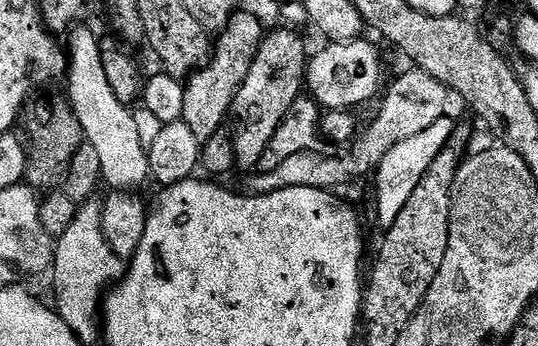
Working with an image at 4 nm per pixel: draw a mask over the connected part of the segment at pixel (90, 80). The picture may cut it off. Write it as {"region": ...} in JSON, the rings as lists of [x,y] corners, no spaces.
{"region":[[[79,25],[70,32],[71,47],[69,43],[69,66],[65,76],[67,83],[66,98],[69,100],[71,108],[75,111],[77,121],[81,121],[81,129],[86,142],[97,149],[101,156],[101,173],[103,183],[111,189],[139,189],[143,182],[148,182],[151,166],[147,160],[147,147],[143,135],[139,132],[139,123],[131,116],[132,108],[126,103],[117,101],[113,93],[113,88],[109,85],[109,80],[105,78],[105,69],[101,65],[101,49],[99,48],[100,36],[91,32],[92,28],[87,25]]]}

